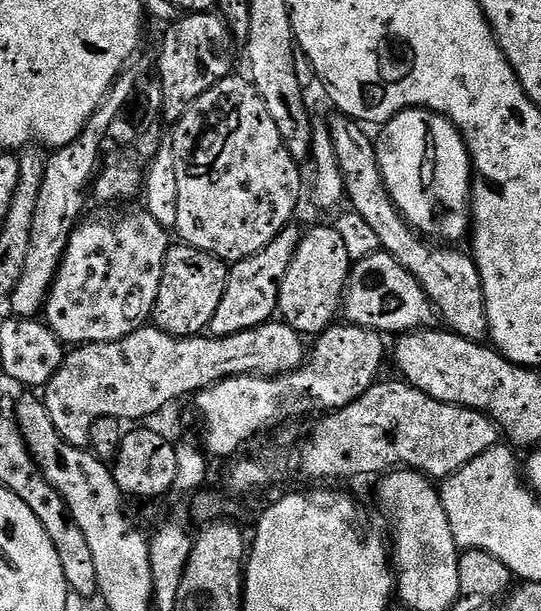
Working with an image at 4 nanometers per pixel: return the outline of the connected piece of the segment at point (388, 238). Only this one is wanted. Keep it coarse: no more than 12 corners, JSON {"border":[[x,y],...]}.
{"border":[[357,121],[326,124],[351,211],[423,286],[443,327],[489,335],[469,253],[428,246],[388,199]]}

